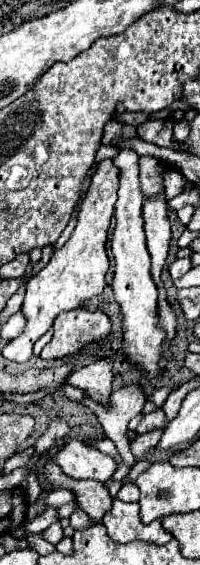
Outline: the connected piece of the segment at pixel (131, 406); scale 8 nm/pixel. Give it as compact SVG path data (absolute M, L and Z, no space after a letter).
M120 387L112 391L108 405L102 405L94 401L92 397L84 397L78 403L88 407L96 419L100 421L104 433L108 439L112 439L118 447L118 453L122 455L126 465L134 465L134 455L130 451L130 443L126 437L128 431L128 421L142 411L144 405L144 391L140 387Z

